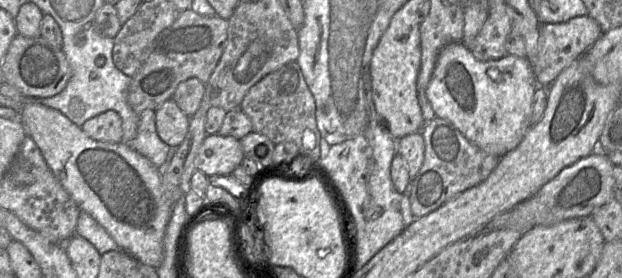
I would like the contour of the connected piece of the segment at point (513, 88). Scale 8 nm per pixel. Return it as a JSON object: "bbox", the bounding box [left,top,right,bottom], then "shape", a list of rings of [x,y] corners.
{"bbox":[426,42,537,158],"shape":[[[455,42],[439,53],[426,95],[436,117],[451,122],[472,144],[484,152],[501,158],[520,144],[531,127],[530,116],[537,86],[531,64],[526,57],[507,54],[498,60],[480,61],[466,45]]]}

